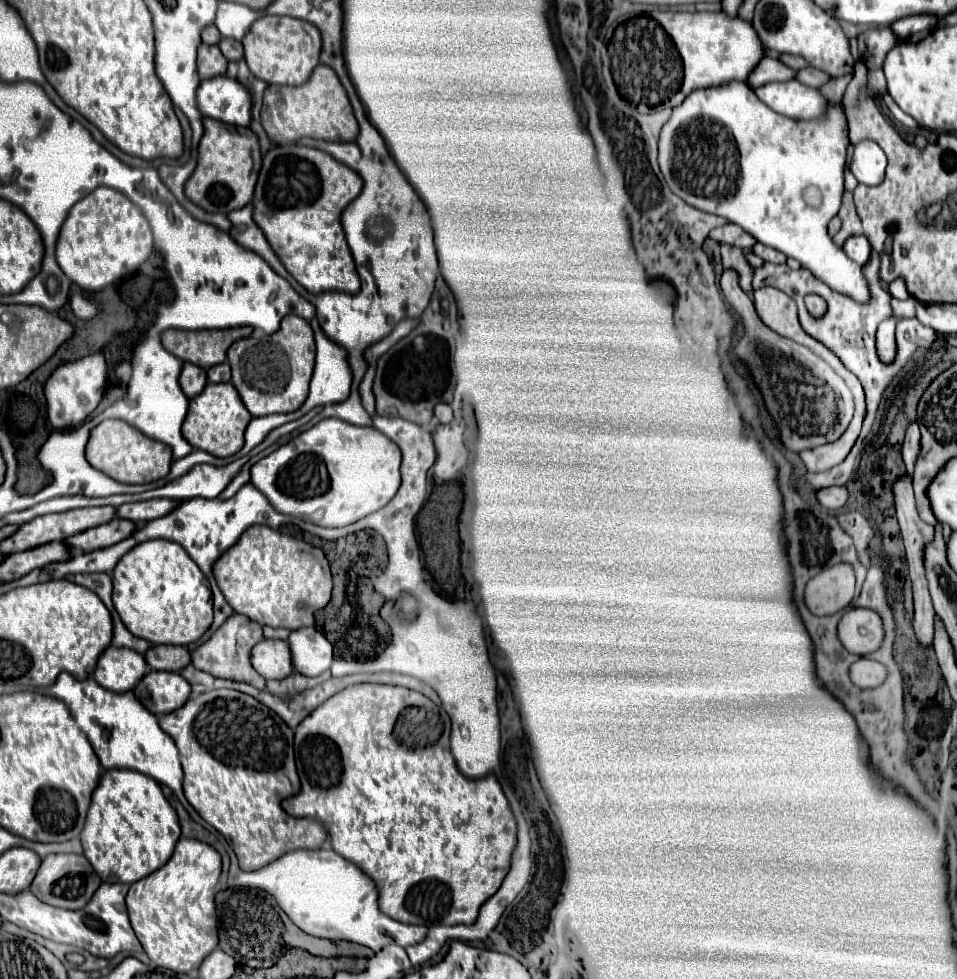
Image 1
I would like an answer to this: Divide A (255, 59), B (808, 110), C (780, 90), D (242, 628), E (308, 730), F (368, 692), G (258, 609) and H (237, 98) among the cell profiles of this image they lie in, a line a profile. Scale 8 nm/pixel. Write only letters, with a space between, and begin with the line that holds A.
A
B C
D
E F
G
H

